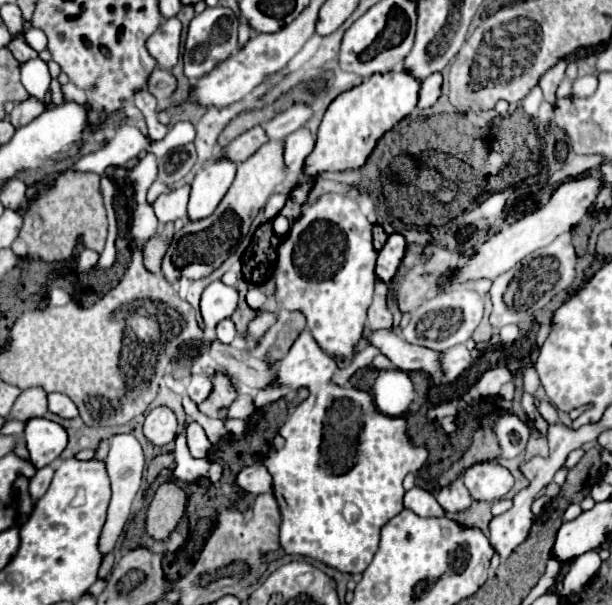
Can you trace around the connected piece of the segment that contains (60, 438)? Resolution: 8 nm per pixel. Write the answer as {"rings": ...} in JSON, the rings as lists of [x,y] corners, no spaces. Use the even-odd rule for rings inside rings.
{"rings":[[[34,417],[26,421],[24,439],[30,451],[30,463],[36,469],[54,463],[68,443],[66,431],[58,423],[44,417]]]}

